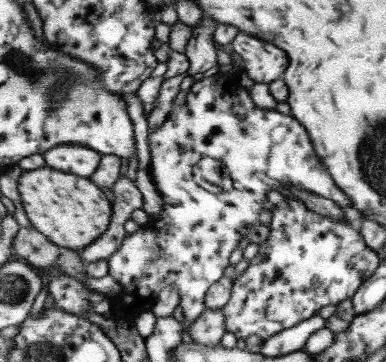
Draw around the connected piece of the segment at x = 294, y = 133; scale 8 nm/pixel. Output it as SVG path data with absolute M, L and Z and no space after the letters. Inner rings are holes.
M215 74L202 78L190 88L187 102L175 106L170 117L153 133L150 133L150 169L155 184L163 195L165 210L158 220L148 223L135 233L127 234L119 250L110 256L109 275L122 287L121 294L147 297L149 305L135 307L139 312L150 308L160 292L167 286L173 286L181 295L180 308L185 316L184 329L186 341L190 326L204 313L207 291L225 276L225 270L231 264L231 252L239 246L253 225L259 223L261 210L268 203L267 194L271 190L296 186L312 192L313 195L329 198L339 207L353 207L351 198L337 186L331 172L325 168L317 156L312 138L302 122L292 114L283 114L276 109L263 109L255 104L247 88L240 86L240 76L235 74ZM201 158L217 158L228 172L233 190L213 194L199 186L193 180L193 168Z

